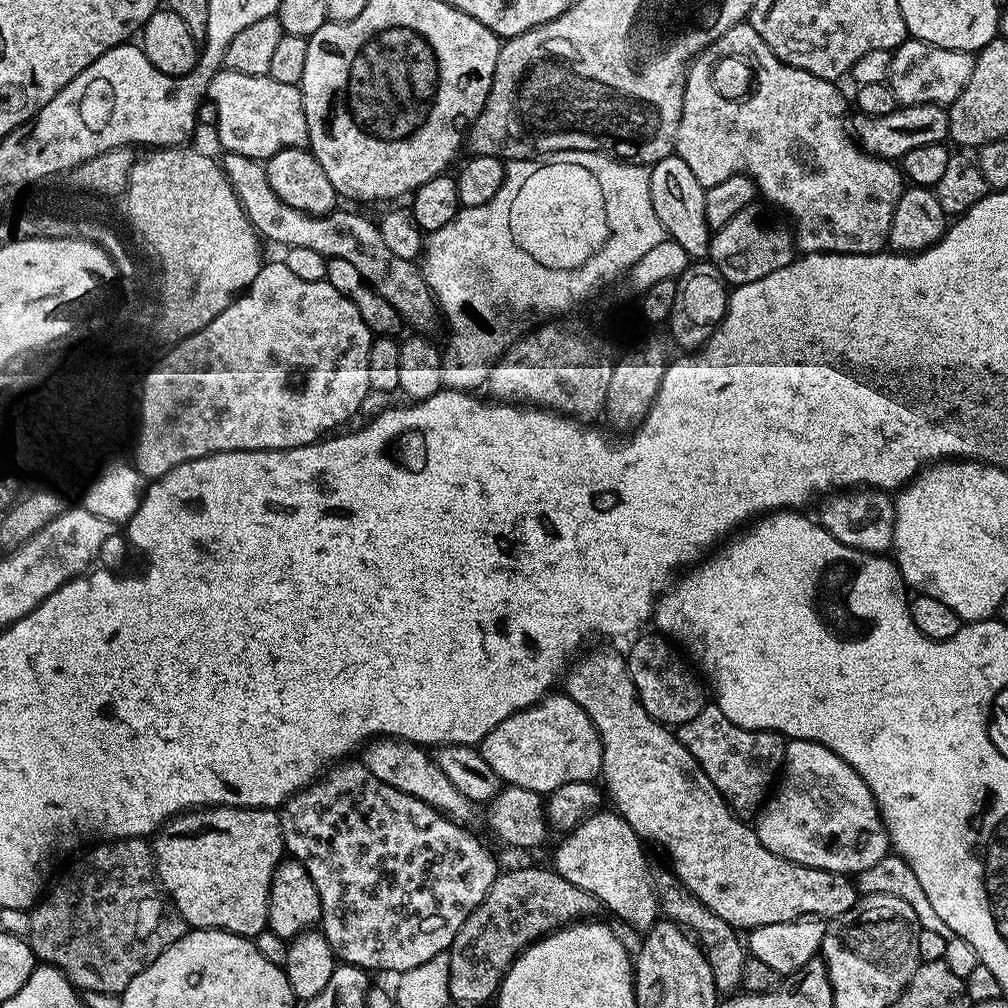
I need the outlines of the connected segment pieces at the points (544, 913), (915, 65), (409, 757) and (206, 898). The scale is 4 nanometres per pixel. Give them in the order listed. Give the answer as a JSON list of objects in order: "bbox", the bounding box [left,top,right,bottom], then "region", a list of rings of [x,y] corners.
[{"bbox":[448,867,602,1004],"region":[[[551,867],[548,868],[512,868],[509,872],[501,871],[497,875],[496,880],[490,886],[490,890],[486,894],[486,898],[482,898],[482,902],[471,912],[466,918],[466,922],[462,922],[462,930],[458,930],[458,934],[454,938],[452,947],[448,949],[448,961],[450,962],[450,986],[448,987],[449,997],[453,1001],[456,1000],[460,1004],[480,1004],[483,1000],[491,1001],[495,997],[500,984],[504,980],[504,976],[508,972],[508,968],[516,957],[528,947],[529,944],[535,944],[542,936],[547,936],[549,932],[554,932],[558,928],[566,928],[573,922],[583,921],[585,918],[592,918],[596,911],[601,911],[602,905],[600,901],[594,898],[592,892],[582,890],[582,886],[574,886],[574,882],[566,882],[566,878],[562,878]]]},{"bbox":[887,39,975,104],"region":[[[907,39],[892,52],[887,83],[892,85],[897,101],[905,104],[953,104],[966,90],[970,74],[974,74],[975,55],[962,50],[950,50],[927,44],[921,40]]]},{"bbox":[362,738,474,821],"region":[[[377,738],[363,749],[362,763],[365,768],[374,774],[386,786],[394,786],[394,790],[402,790],[422,802],[426,802],[430,807],[438,812],[443,812],[445,816],[457,821],[467,821],[467,816],[474,811],[473,805],[450,783],[450,778],[438,770],[435,759],[428,756],[423,747],[419,744],[411,744],[409,740],[398,740],[395,738]]]},{"bbox":[154,806,286,938],"region":[[[215,806],[185,811],[163,825],[154,840],[154,855],[160,886],[189,929],[221,928],[223,932],[249,938],[267,929],[270,882],[276,867],[286,856],[279,811]]]}]

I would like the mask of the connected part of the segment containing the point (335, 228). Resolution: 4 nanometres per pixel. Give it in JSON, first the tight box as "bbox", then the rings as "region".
{"bbox":[222,152,438,334],"region":[[[224,152],[222,158],[224,175],[232,183],[248,220],[265,241],[284,244],[285,249],[307,246],[326,258],[346,258],[346,262],[351,262],[358,274],[362,274],[365,282],[382,294],[394,310],[398,310],[401,321],[407,327],[409,324],[413,333],[432,334],[436,320],[438,324],[438,309],[430,286],[424,281],[423,271],[413,261],[398,258],[398,254],[391,252],[386,242],[382,242],[380,229],[373,221],[371,224],[366,217],[343,210],[331,212],[329,216],[311,216],[302,210],[294,210],[294,206],[286,206],[286,202],[270,190],[263,163],[233,152]]]}

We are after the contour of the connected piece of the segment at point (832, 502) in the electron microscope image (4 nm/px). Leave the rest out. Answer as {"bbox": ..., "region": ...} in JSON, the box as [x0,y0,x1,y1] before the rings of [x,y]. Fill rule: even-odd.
{"bbox":[817,489,896,554],"region":[[[883,489],[840,490],[827,495],[818,514],[817,523],[838,542],[856,551],[884,554],[892,548],[893,526],[896,517],[895,501]]]}

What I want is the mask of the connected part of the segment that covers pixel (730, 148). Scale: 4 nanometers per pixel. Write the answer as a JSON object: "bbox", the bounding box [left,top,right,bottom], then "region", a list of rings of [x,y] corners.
{"bbox":[675,23,906,256],"region":[[[738,23],[730,30],[726,30],[726,34],[722,34],[722,38],[715,40],[707,50],[701,52],[689,67],[688,74],[684,78],[684,113],[676,135],[675,155],[680,156],[682,162],[690,168],[690,174],[694,174],[694,178],[698,178],[698,182],[706,190],[731,176],[749,176],[763,199],[765,196],[770,203],[777,204],[782,211],[792,215],[792,220],[796,223],[794,243],[801,253],[837,252],[843,256],[850,254],[869,256],[875,252],[883,252],[888,244],[888,231],[892,225],[894,210],[898,206],[900,195],[904,193],[906,180],[901,169],[893,161],[869,156],[853,143],[850,139],[849,125],[848,128],[844,125],[844,96],[836,87],[833,81],[823,80],[806,70],[798,70],[794,66],[783,64],[772,53],[770,46],[762,42],[758,30],[754,30],[751,23]]]}

